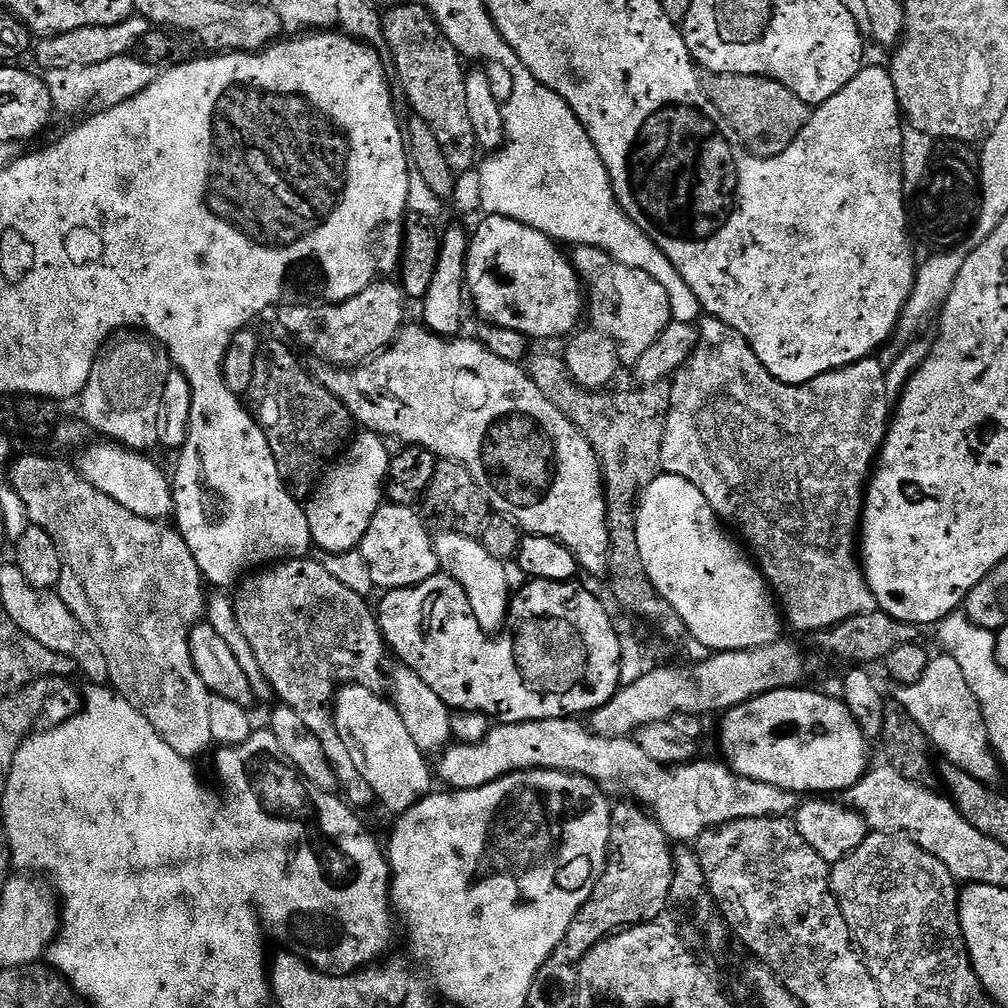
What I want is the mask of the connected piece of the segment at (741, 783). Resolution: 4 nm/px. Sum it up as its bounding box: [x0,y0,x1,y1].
[434,719,798,842]

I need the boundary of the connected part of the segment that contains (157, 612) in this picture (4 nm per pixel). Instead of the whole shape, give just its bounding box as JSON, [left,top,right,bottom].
[10,455,214,761]

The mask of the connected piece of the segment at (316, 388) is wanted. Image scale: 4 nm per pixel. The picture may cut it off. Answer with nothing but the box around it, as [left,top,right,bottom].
[246,339,353,497]

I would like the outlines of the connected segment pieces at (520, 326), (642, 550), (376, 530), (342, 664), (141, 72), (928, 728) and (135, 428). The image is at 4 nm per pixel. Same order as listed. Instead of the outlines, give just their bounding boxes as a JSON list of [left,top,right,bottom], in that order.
[[466,215,586,341],[636,474,782,653],[358,502,440,589],[234,558,386,714],[44,55,154,114],[895,654,1002,785],[78,340,166,450]]

